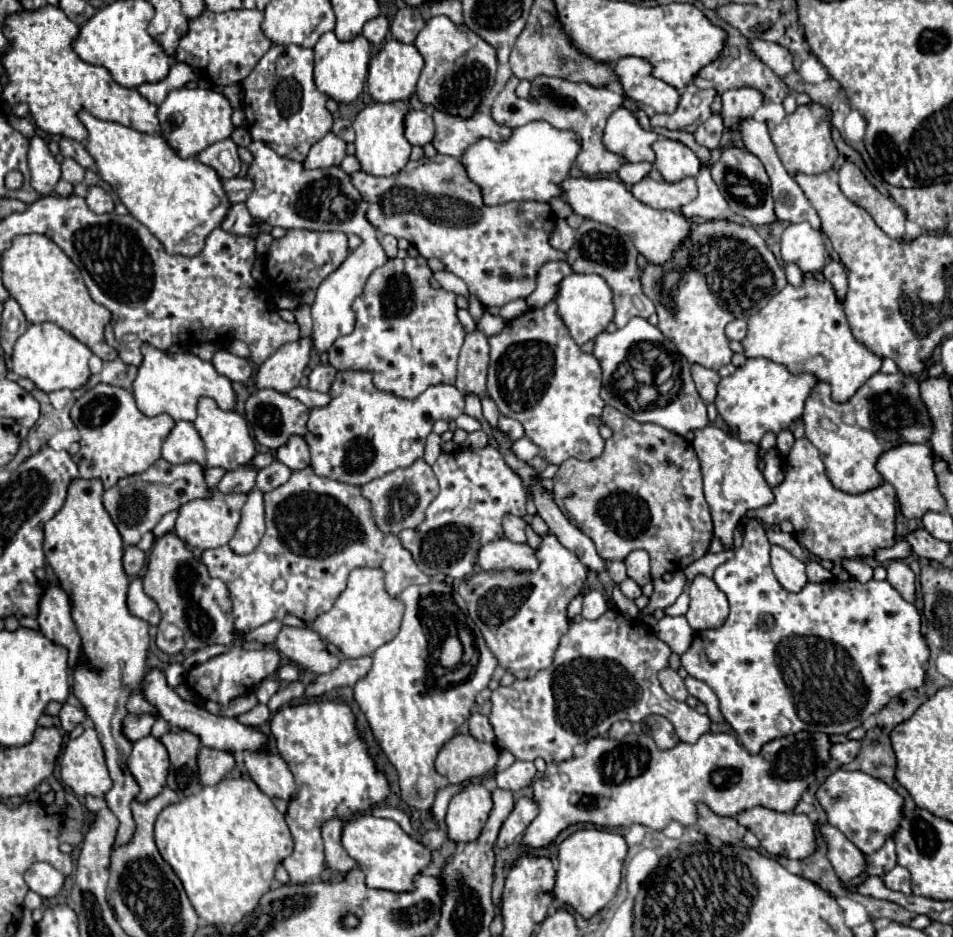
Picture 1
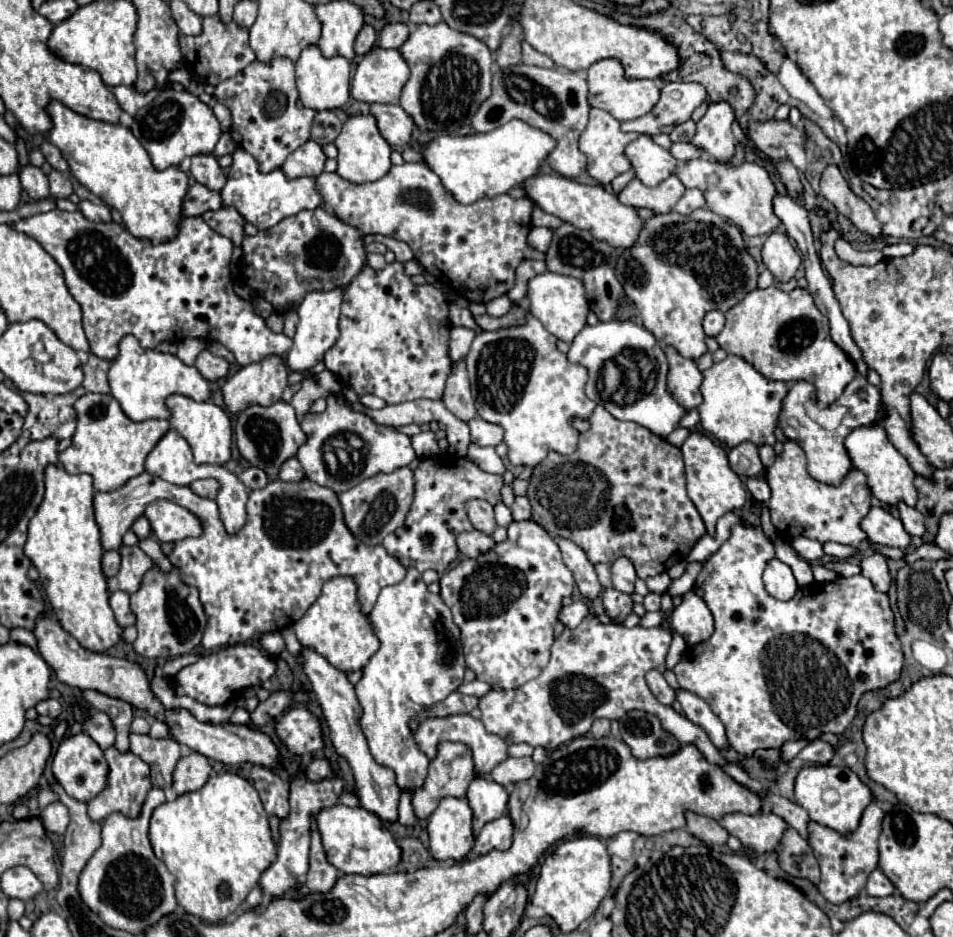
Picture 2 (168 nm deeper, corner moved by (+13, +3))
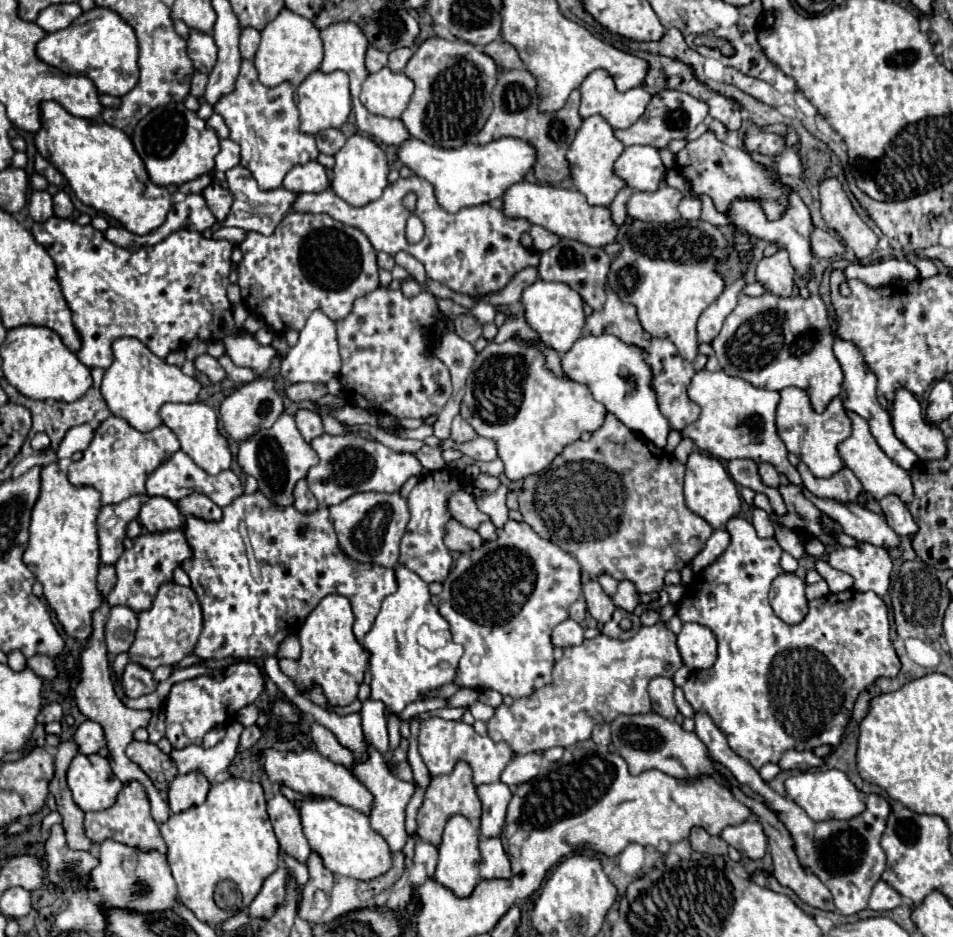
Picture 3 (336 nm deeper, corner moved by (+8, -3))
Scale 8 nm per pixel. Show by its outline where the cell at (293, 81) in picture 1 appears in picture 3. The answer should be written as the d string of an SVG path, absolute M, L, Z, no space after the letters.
M242 60L234 90L230 94L224 94L214 104L214 112L218 112L226 120L230 128L230 138L242 148L240 164L252 172L262 190L280 188L286 172L292 166L318 158L314 136L300 132L294 86L290 82L282 82L274 88L264 86L258 80L252 60Z

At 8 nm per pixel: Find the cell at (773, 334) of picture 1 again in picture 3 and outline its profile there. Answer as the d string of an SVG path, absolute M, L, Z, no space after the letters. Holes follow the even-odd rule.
M770 292L758 298L740 296L738 306L724 320L724 326L714 338L712 348L726 374L766 390L782 390L788 386L802 388L808 392L816 412L824 412L830 400L842 394L844 374L832 352L828 310L818 294L810 298L782 298ZM774 330L780 332L782 338L776 350Z

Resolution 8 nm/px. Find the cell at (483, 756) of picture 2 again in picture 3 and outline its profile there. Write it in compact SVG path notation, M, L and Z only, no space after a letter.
M430 718L420 722L418 750L432 776L448 774L458 760L466 760L474 772L476 786L498 782L502 770L508 766L508 760L512 760L512 750L506 742L492 742L488 736L476 734L476 730L464 722L450 722L442 718Z

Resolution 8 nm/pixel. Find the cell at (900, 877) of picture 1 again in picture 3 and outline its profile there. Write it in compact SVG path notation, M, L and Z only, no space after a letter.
M880 880L880 882L874 886L874 890L872 890L868 908L878 910L878 912L886 912L886 910L894 910L894 908L900 906L902 902L904 902L904 898L902 898L894 888L890 888L884 880Z

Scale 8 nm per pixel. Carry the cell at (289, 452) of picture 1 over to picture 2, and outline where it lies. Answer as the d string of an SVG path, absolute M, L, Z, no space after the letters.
M289 458L283 464L283 470L279 474L279 480L283 480L283 482L299 482L303 478L305 478L305 474L303 474L303 468L301 468L299 460L297 458Z

